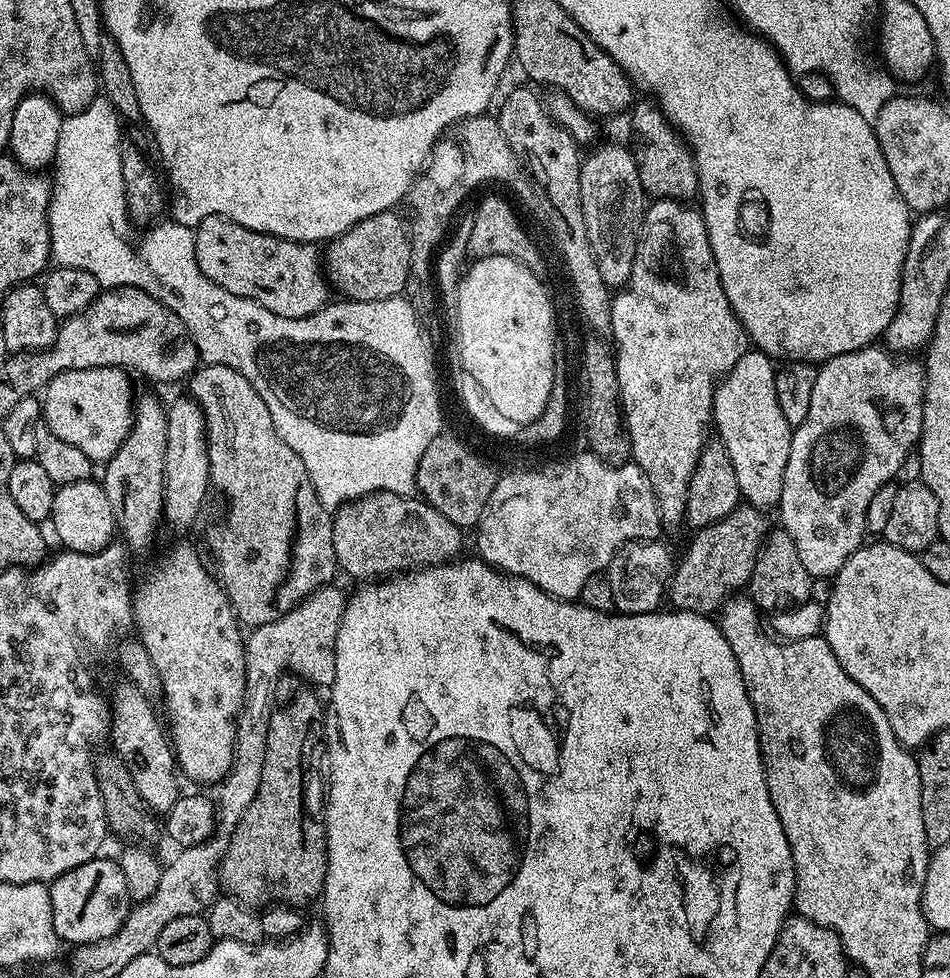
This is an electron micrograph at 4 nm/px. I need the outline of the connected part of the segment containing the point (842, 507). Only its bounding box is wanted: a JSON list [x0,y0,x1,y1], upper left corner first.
[778,346,924,578]

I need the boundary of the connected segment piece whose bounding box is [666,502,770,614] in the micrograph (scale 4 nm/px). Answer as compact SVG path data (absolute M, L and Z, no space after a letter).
M744 502L726 518L695 529L688 549L675 561L672 579L668 582L667 603L682 612L712 614L729 596L739 593L752 576L756 553L770 531L764 516L767 515L761 509Z

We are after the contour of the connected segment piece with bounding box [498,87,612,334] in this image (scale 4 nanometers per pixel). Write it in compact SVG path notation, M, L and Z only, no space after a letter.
M516 88L505 98L498 113L500 129L517 157L528 170L536 173L536 180L544 184L544 192L548 192L547 212L556 212L556 216L560 216L556 224L564 224L564 232L568 232L568 244L584 244L584 248L568 248L568 244L564 244L564 236L560 236L560 244L563 244L569 267L572 267L572 276L576 281L577 296L584 315L588 316L593 325L602 326L603 332L608 334L612 330L612 296L608 284L600 281L602 274L598 274L598 264L593 263L594 254L590 250L590 242L586 238L586 222L582 218L582 152L576 149L579 148L577 140L553 118L545 101L539 100L531 92L533 89L528 88Z

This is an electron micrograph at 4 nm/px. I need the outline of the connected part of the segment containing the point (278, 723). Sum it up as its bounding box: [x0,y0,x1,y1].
[220,692,328,910]

